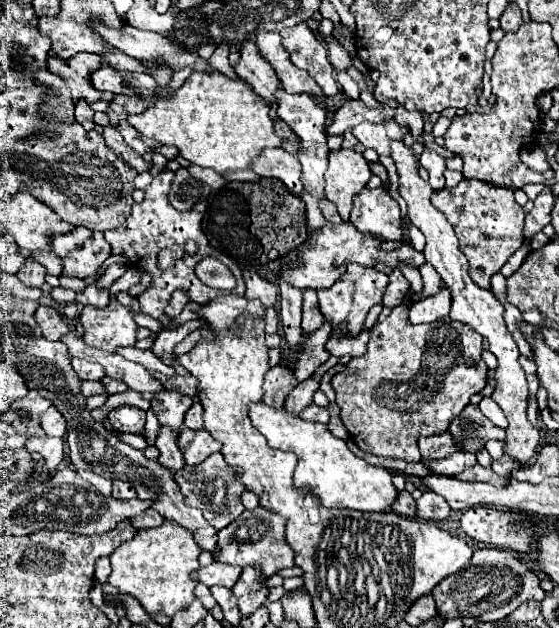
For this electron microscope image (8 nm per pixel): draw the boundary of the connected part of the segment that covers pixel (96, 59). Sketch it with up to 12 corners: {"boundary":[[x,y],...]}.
{"boundary":[[96,53],[48,57],[48,71],[62,77],[74,103],[100,101],[90,73],[102,65]]}

